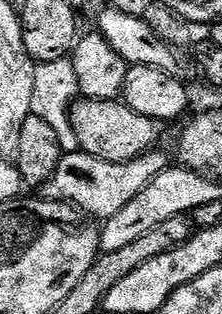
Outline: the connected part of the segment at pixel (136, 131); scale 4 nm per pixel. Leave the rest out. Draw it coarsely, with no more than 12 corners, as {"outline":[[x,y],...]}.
{"outline":[[119,98],[70,109],[79,150],[125,163],[153,150],[161,124]]}

